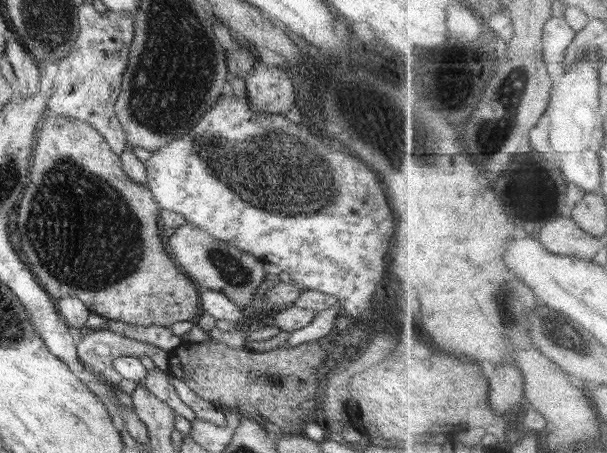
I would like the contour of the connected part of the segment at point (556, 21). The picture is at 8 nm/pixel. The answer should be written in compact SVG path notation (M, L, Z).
M552 17L545 28L545 58L548 63L564 64L569 48L579 33L572 28L568 19Z

